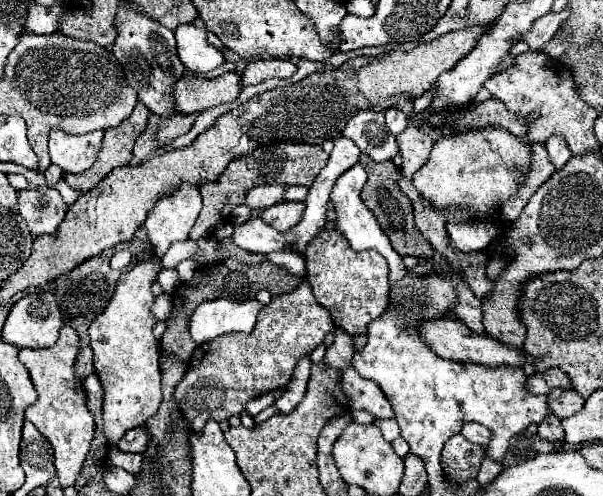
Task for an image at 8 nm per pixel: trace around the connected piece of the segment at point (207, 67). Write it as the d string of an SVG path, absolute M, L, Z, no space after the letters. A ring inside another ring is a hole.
M194 24L176 28L176 46L182 64L194 74L206 74L224 62L224 56L206 40L206 30Z

